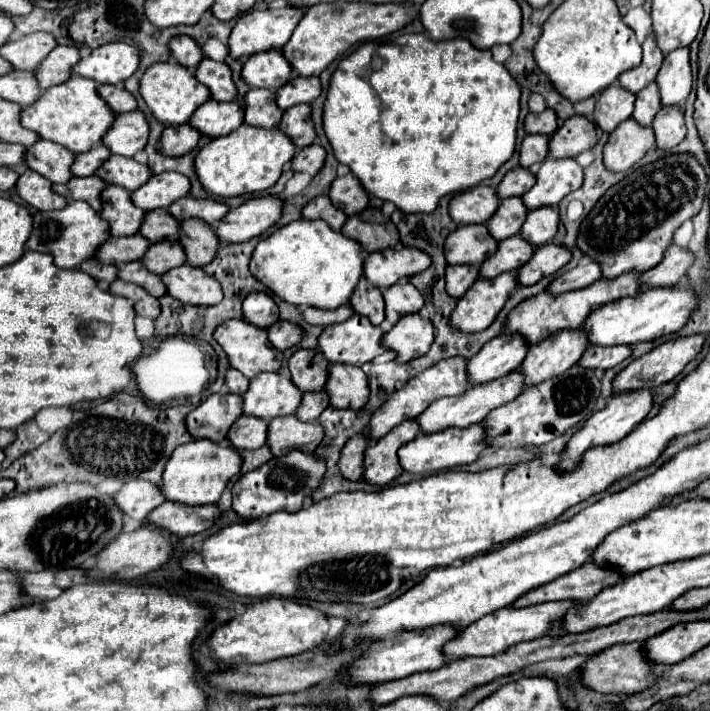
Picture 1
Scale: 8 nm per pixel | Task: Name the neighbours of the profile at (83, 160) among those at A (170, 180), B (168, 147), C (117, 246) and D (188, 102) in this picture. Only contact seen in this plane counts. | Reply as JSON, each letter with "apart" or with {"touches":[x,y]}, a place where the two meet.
{"A":"apart","B":"apart","C":"apart","D":"apart"}

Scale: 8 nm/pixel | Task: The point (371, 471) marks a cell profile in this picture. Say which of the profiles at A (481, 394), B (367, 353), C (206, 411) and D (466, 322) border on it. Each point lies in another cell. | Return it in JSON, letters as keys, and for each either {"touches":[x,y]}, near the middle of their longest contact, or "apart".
{"A":{"touches":[418,425]},"B":"apart","C":"apart","D":"apart"}

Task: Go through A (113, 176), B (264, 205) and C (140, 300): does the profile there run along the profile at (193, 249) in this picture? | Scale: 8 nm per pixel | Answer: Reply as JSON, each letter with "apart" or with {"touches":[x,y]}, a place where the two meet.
{"A":"apart","B":{"touches":[217,236]},"C":"apart"}

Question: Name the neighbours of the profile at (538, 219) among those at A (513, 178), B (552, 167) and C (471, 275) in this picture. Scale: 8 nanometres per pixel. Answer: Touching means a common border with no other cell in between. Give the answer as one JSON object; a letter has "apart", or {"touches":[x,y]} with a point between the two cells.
{"A":"apart","B":{"touches":[542,206]},"C":"apart"}

